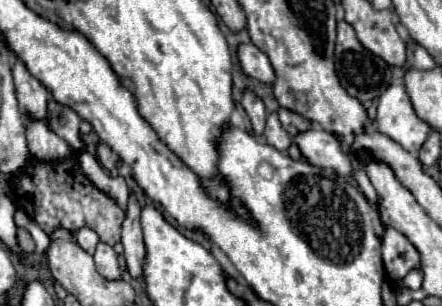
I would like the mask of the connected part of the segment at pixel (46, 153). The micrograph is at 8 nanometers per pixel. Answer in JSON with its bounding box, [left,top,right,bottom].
[26,117,72,161]

